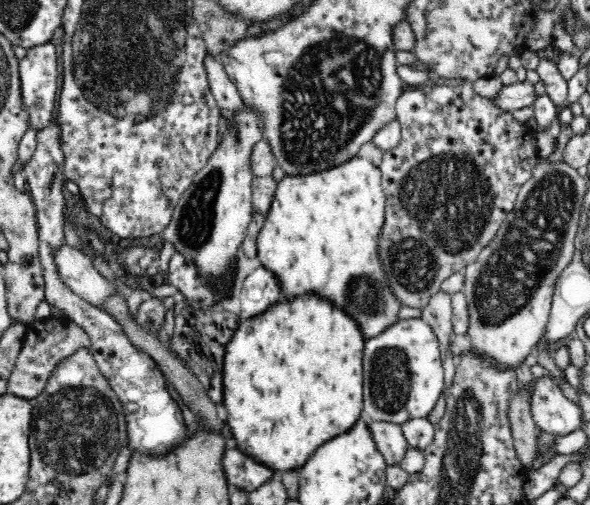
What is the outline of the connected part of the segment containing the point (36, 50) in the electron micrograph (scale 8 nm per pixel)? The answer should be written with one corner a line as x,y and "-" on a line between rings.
50,41
27,49
27,56
20,61
18,69
23,103
29,109
29,125
39,130
48,123
57,100
57,46

